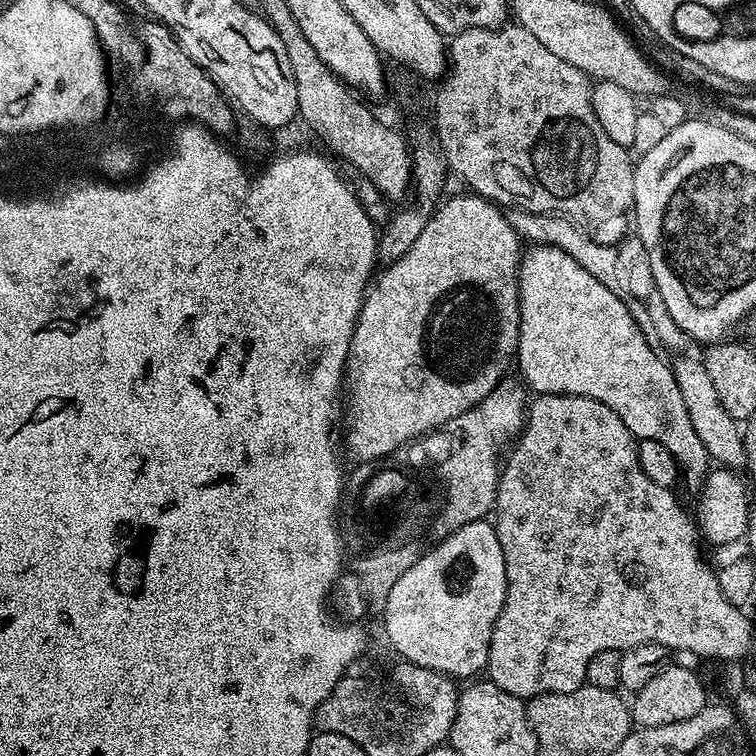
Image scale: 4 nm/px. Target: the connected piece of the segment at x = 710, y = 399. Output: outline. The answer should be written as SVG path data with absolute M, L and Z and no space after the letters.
M680 356L673 361L673 372L675 382L681 391L682 402L686 405L686 412L690 416L694 430L698 433L698 438L706 446L709 459L721 467L733 470L743 469L747 465L745 458L745 446L743 433L739 423L728 414L722 402L715 393L714 382L710 379L710 374L701 359L688 358L690 356Z

